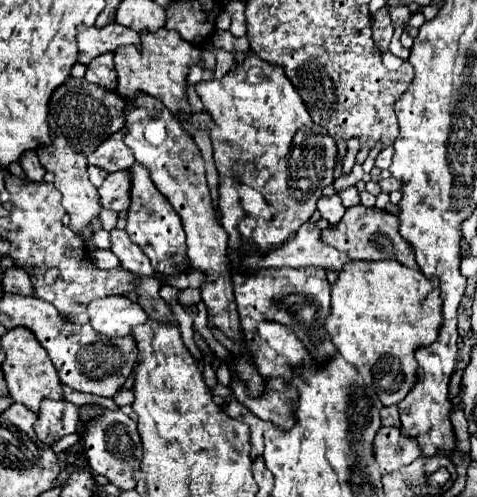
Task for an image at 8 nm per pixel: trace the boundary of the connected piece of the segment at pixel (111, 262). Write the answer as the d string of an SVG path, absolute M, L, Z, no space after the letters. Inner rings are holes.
M93 250L89 254L91 262L97 266L97 268L117 268L119 266L119 258L111 252L111 250Z

